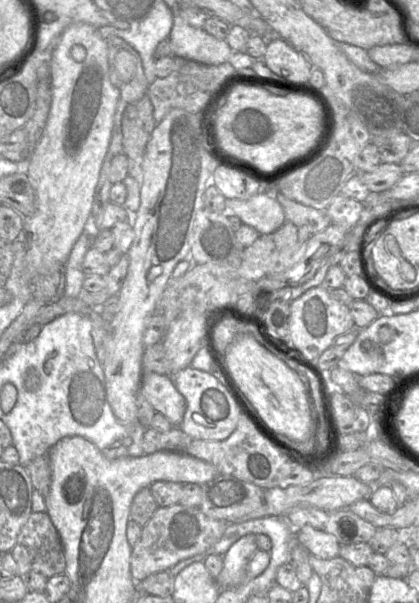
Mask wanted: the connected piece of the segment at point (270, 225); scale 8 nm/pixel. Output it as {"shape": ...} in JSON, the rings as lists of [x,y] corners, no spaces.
{"shape":[[[258,193],[246,200],[225,199],[225,207],[231,208],[243,224],[253,227],[260,235],[269,234],[280,228],[285,222],[285,214],[280,203],[265,193]]]}

